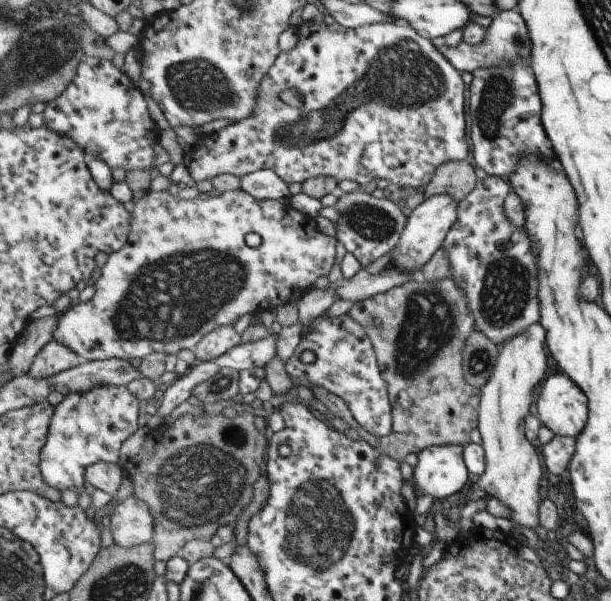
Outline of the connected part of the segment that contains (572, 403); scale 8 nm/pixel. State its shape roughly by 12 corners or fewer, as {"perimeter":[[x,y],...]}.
{"perimeter":[[562,373],[548,376],[537,418],[553,435],[576,437],[586,394]]}

